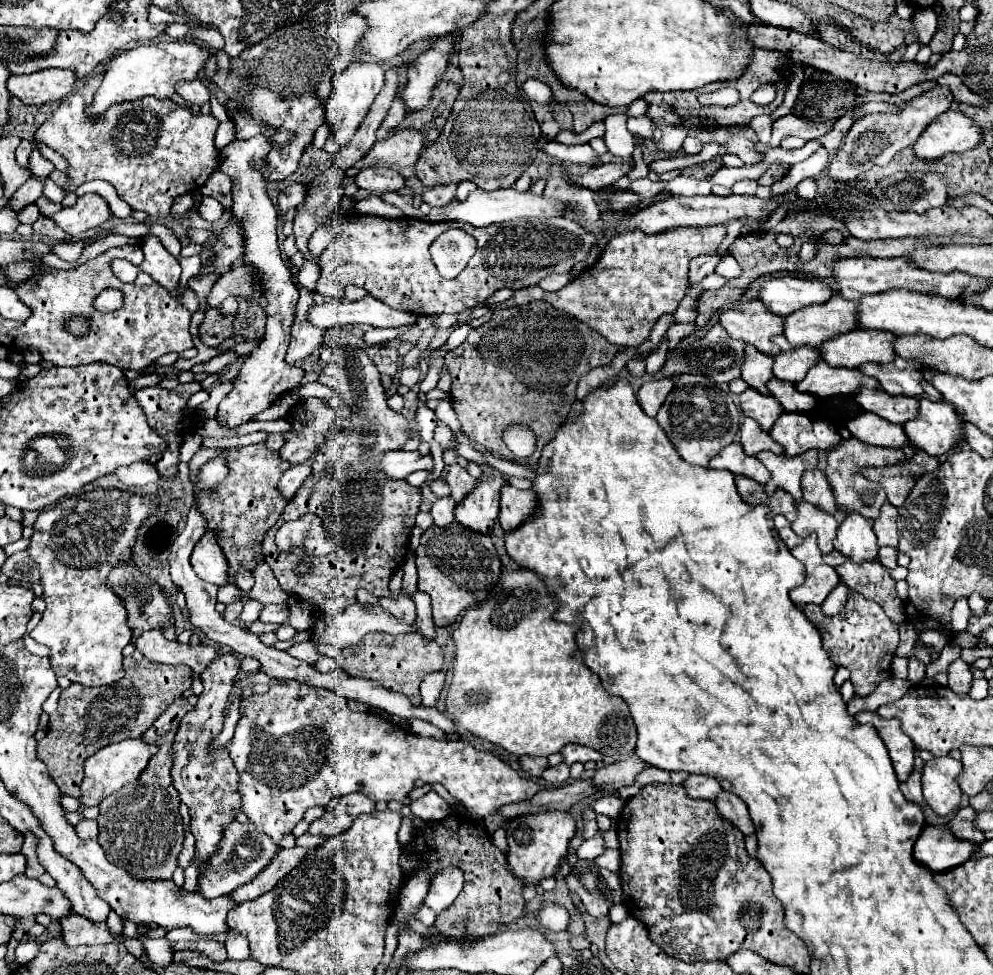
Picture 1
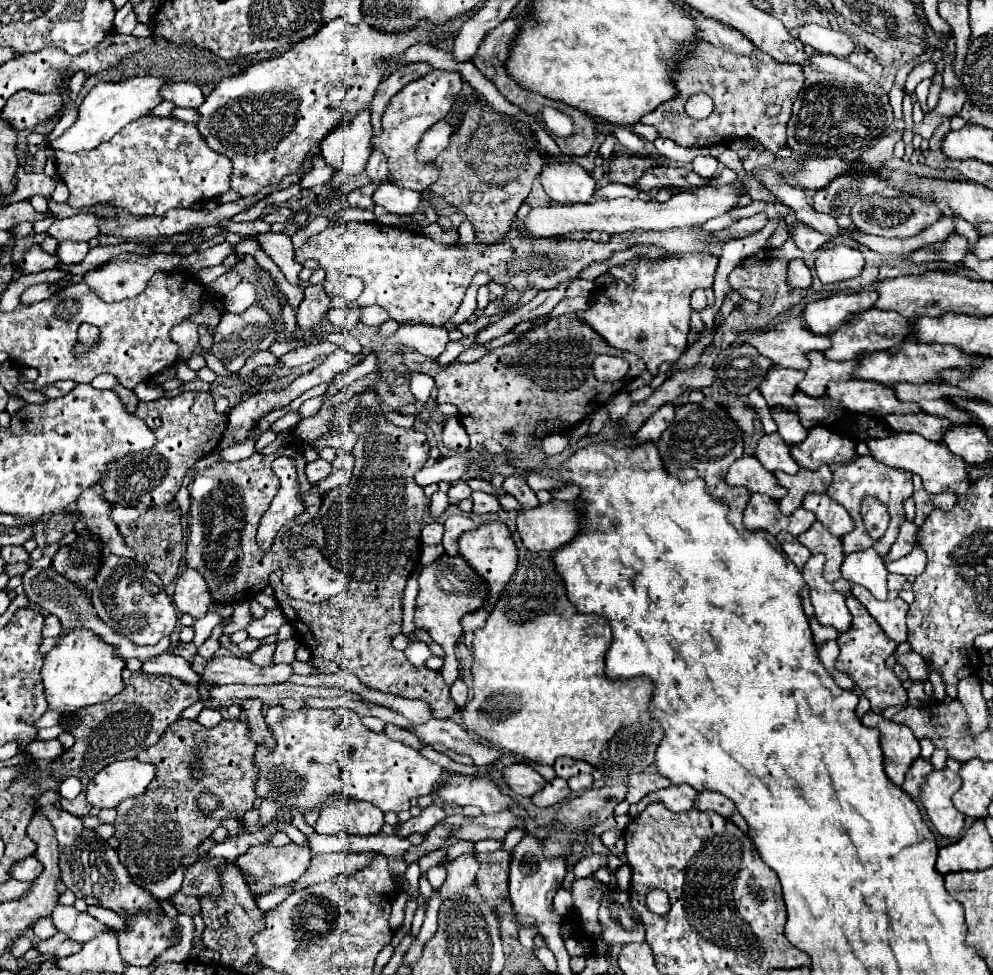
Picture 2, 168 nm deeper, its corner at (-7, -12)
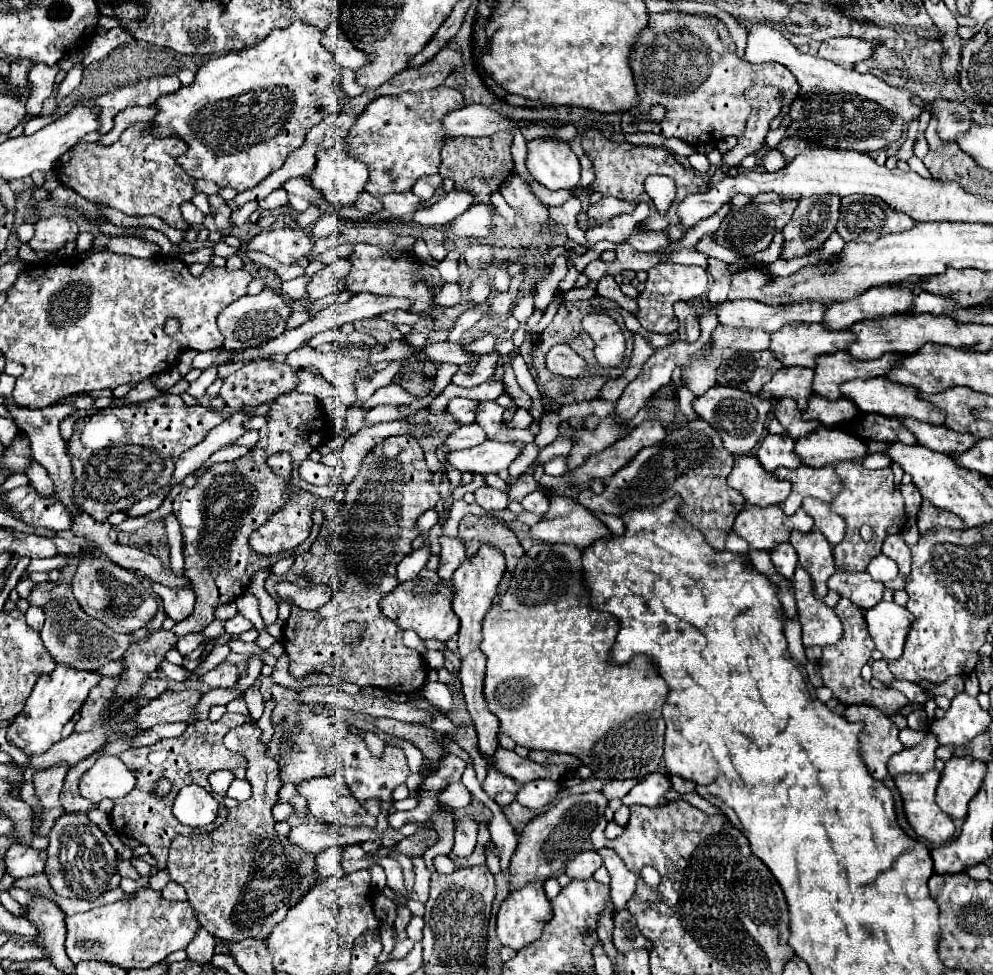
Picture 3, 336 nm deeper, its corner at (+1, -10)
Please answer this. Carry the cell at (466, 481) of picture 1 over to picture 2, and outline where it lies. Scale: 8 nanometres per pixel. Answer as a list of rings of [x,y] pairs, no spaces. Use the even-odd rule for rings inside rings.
[[[474,492],[474,494],[472,494],[472,500],[474,500],[474,510],[472,510],[472,514],[488,514],[488,512],[500,512],[500,510],[502,510],[498,498],[492,496],[492,494]]]

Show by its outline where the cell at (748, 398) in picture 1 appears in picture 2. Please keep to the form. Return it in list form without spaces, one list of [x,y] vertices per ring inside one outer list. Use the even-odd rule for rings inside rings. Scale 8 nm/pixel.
[[[772,408],[772,418],[774,418],[776,424],[778,424],[778,434],[780,434],[788,444],[798,444],[798,442],[806,440],[808,430],[802,428],[796,412],[782,410],[782,408]]]

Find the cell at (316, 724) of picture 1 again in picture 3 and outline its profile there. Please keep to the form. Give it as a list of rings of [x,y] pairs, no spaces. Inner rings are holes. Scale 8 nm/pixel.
[[[292,712],[282,722],[278,722],[278,730],[282,742],[278,778],[282,784],[290,782],[294,786],[300,786],[306,780],[330,776],[338,772],[346,778],[346,784],[350,792],[356,796],[356,800],[364,802],[374,798],[384,804],[384,802],[392,802],[392,790],[404,784],[410,774],[408,760],[400,746],[386,744],[382,756],[374,756],[366,746],[364,738],[354,734],[348,722],[338,720],[334,716]],[[294,726],[298,728],[298,732],[294,732]]]

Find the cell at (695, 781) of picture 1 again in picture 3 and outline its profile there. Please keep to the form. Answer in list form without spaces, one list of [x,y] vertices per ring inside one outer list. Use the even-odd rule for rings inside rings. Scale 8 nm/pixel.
[[[654,772],[654,774],[648,774],[644,778],[644,782],[634,786],[634,790],[630,790],[630,794],[626,794],[626,798],[622,798],[622,802],[626,806],[642,804],[648,808],[656,808],[660,804],[660,800],[666,798],[666,792],[670,792],[670,790],[672,790],[670,778],[660,772]]]

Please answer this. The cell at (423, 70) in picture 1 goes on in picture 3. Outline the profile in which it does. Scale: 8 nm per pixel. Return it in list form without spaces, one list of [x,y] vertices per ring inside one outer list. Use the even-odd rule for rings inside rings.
[[[436,86],[428,92],[404,92],[398,96],[382,96],[368,104],[362,116],[346,136],[350,156],[362,160],[368,166],[370,178],[366,190],[372,196],[388,192],[406,192],[418,178],[436,174],[440,168],[442,118],[444,114],[462,106],[462,94],[454,88]]]

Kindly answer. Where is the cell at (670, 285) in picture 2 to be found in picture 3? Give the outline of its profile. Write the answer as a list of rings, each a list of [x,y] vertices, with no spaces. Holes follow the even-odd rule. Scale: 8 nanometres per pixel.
[[[660,262],[658,266],[648,270],[648,280],[644,282],[644,288],[636,296],[638,312],[636,318],[650,334],[670,334],[678,330],[678,318],[674,314],[674,302],[678,300],[692,300],[694,296],[702,296],[708,292],[708,270],[700,266],[682,266],[682,264],[670,264]]]

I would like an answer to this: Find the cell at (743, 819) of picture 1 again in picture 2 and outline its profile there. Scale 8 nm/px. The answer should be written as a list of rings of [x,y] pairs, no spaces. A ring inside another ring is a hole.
[[[698,792],[696,800],[694,800],[694,808],[696,810],[714,810],[724,818],[730,818],[730,814],[736,812],[734,802],[730,802],[726,796],[718,794],[718,792]]]

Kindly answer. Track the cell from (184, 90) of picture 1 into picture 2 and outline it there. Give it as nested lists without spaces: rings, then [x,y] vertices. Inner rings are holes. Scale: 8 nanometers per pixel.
[[[170,82],[166,88],[162,88],[162,98],[182,108],[198,108],[204,102],[200,86],[190,82]]]

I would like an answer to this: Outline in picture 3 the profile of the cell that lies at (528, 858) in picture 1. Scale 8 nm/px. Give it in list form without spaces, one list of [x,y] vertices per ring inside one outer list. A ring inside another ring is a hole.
[[[528,882],[526,886],[510,892],[498,910],[498,938],[504,946],[520,950],[540,938],[544,924],[552,918],[552,906],[544,894],[542,882]]]

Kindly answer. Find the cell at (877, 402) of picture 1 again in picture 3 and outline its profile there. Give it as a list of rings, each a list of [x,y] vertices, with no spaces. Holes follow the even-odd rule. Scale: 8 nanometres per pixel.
[[[900,418],[900,422],[916,436],[918,444],[922,444],[934,452],[954,454],[958,450],[970,448],[976,442],[972,438],[972,434],[962,434],[962,432],[950,430],[946,426],[934,426],[934,424],[918,422],[914,418]]]

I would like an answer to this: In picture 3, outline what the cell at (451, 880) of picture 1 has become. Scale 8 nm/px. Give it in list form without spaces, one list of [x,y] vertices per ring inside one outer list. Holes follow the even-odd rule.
[[[458,820],[452,854],[456,858],[468,858],[476,846],[476,836],[478,836],[478,824],[474,820]]]

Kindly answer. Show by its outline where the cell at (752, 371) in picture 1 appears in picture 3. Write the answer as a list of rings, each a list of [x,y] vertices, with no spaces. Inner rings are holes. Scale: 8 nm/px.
[[[780,368],[762,390],[774,398],[794,398],[800,408],[806,408],[806,398],[812,394],[812,376],[812,368]]]

